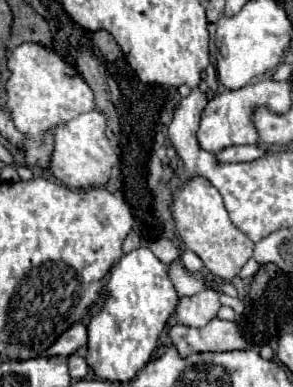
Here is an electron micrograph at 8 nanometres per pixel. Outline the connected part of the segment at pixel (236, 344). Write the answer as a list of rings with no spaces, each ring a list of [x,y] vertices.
[[[213,318],[203,328],[191,328],[183,324],[175,324],[169,330],[173,344],[179,354],[187,358],[193,352],[225,352],[225,350],[245,350],[249,342],[245,342],[241,334],[241,326],[235,320]]]

